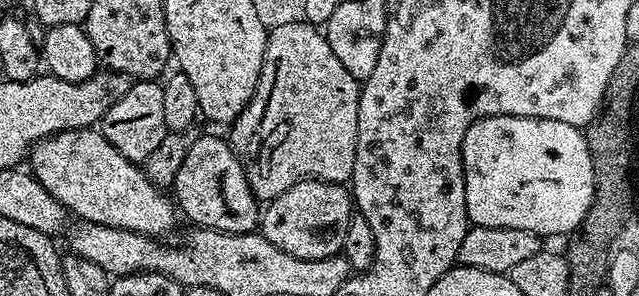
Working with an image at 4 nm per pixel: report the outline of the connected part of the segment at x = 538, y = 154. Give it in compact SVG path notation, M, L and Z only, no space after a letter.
M486 116L484 120L475 122L465 134L465 142L463 143L463 177L465 178L467 218L472 225L485 226L486 228L529 230L541 238L563 235L566 237L568 234L574 233L575 229L579 227L579 223L586 218L595 193L593 158L587 145L586 135L580 129L569 126L569 122L541 120L538 116Z

